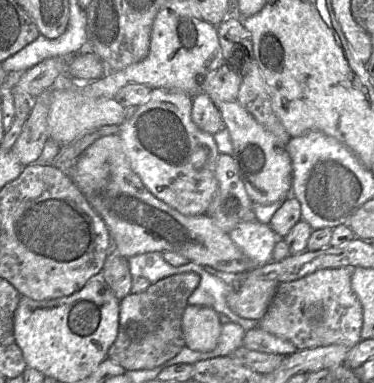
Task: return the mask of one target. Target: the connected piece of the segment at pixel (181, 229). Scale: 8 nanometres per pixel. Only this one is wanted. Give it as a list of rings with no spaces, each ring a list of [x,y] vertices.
[[[118,134],[100,137],[93,145],[102,146],[108,150],[110,175],[105,186],[92,194],[84,194],[84,196],[105,222],[112,238],[112,251],[128,259],[134,255],[148,252],[163,253],[169,251],[182,255],[189,261],[195,262],[202,267],[208,265],[218,271],[229,274],[248,272],[253,268],[250,259],[234,244],[229,233],[224,232],[209,216],[185,216],[156,198],[143,184],[140,177],[132,170],[123,152]]]

